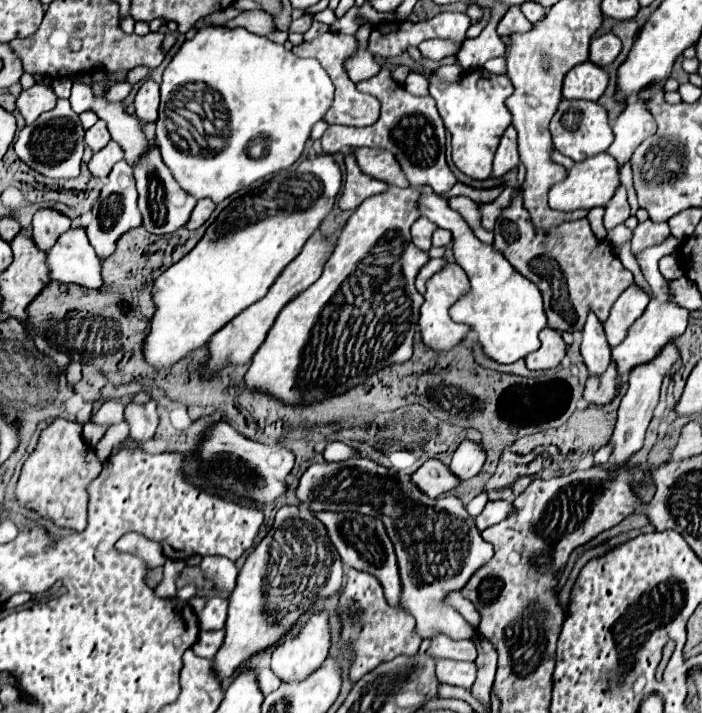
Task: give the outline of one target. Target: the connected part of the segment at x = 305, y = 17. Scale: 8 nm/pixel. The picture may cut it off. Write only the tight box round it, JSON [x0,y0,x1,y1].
[288,12,314,34]

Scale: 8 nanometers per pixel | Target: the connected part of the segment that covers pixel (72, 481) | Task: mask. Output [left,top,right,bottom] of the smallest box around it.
[16,418,102,532]

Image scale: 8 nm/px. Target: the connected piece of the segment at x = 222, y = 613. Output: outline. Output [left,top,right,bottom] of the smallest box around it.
[198,596,228,630]

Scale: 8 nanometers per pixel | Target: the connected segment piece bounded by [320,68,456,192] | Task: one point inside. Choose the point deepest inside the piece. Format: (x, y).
(410, 127)

